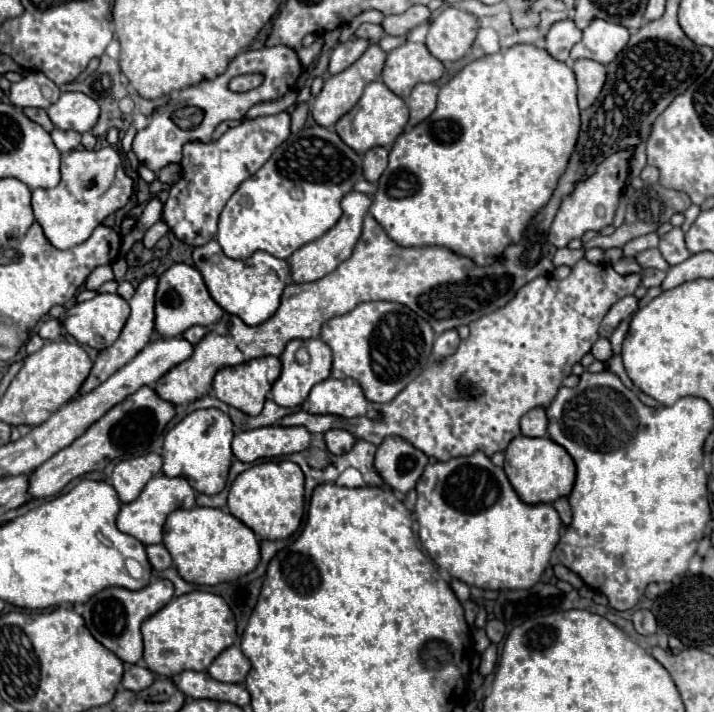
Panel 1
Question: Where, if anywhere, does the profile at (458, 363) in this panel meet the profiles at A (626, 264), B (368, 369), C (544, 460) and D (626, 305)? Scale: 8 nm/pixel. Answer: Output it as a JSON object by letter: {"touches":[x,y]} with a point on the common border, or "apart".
{"A":{"touches":[623,274]},"B":{"touches":[403,388]},"C":{"touches":[510,442]},"D":{"touches":[608,311]}}

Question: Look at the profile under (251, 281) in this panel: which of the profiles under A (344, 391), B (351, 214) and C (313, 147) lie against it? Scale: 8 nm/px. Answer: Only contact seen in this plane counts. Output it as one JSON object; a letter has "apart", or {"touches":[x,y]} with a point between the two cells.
{"A":"apart","B":{"touches":[290,269]},"C":{"touches":[249,256]}}

